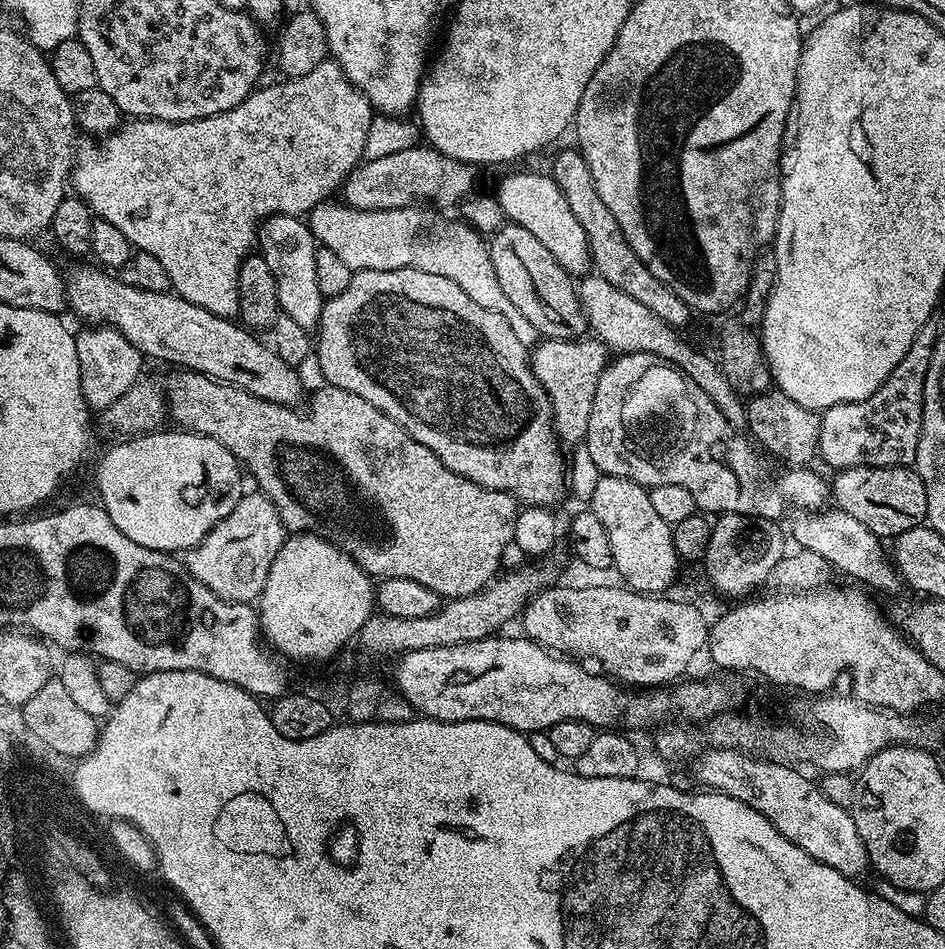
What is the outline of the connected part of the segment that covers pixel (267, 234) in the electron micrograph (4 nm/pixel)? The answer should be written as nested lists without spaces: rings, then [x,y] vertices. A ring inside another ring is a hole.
[[[270,216],[260,225],[258,252],[264,257],[266,266],[270,266],[270,271],[274,273],[280,311],[283,315],[294,318],[298,326],[309,330],[319,329],[326,299],[322,290],[318,290],[314,263],[317,247],[316,235],[299,216]]]

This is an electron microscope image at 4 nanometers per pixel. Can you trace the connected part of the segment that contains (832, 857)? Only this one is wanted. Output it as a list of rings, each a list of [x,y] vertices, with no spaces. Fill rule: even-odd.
[[[738,748],[703,749],[705,752],[695,753],[696,761],[692,764],[692,772],[701,789],[721,792],[730,798],[738,798],[738,802],[746,802],[758,814],[762,814],[794,846],[806,850],[810,858],[818,858],[826,866],[838,870],[838,874],[860,878],[870,865],[866,846],[862,838],[858,838],[858,826],[854,826],[851,811],[842,806],[834,806],[826,794],[822,794],[819,783],[815,779],[803,776],[799,767],[788,762],[759,760],[759,755],[749,754]]]

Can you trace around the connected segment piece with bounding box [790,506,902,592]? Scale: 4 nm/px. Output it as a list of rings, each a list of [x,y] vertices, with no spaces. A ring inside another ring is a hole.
[[[832,506],[827,510],[804,510],[792,520],[790,540],[797,549],[822,554],[833,569],[845,572],[849,581],[874,588],[878,592],[896,592],[902,588],[902,581],[896,565],[886,555],[882,540],[874,535],[866,526],[862,526],[853,515],[844,513],[842,509]],[[884,546],[884,548],[883,548]],[[858,580],[858,581],[856,581]],[[864,584],[869,584],[864,585]]]

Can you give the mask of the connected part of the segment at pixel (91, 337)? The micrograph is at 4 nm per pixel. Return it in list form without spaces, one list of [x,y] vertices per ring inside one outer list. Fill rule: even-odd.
[[[84,326],[81,332],[75,333],[76,349],[78,350],[78,370],[82,382],[82,394],[86,398],[89,409],[103,410],[109,408],[134,382],[141,379],[140,367],[146,364],[145,357],[117,328],[107,326]]]

